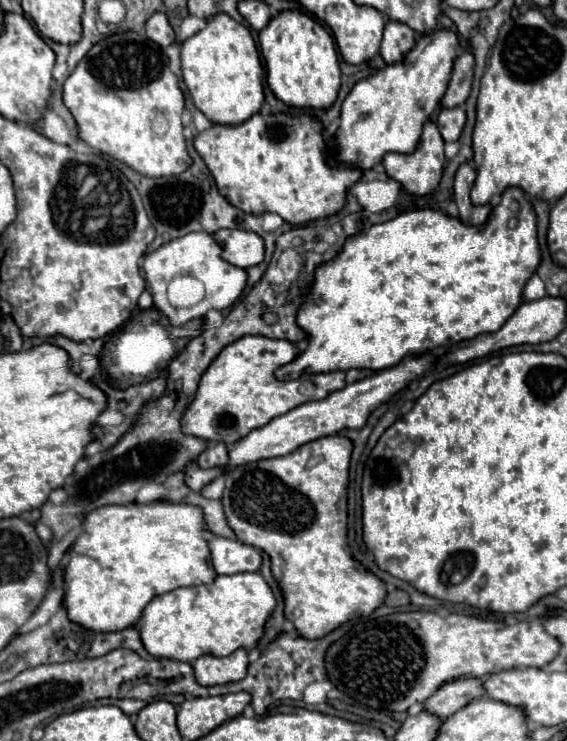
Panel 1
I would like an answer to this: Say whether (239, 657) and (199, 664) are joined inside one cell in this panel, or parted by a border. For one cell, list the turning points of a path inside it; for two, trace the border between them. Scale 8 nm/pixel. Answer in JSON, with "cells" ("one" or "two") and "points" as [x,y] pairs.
{"cells":"one","points":[[224,672],[209,680]]}

